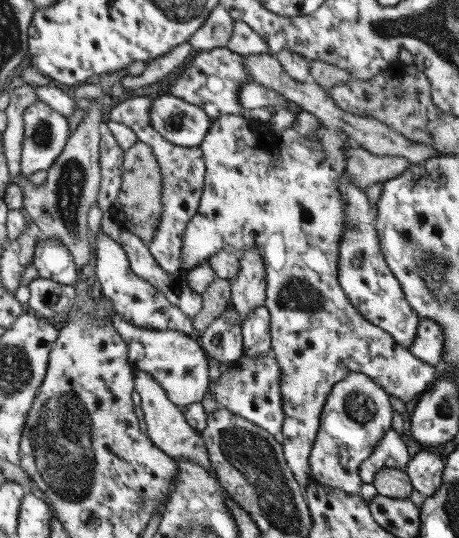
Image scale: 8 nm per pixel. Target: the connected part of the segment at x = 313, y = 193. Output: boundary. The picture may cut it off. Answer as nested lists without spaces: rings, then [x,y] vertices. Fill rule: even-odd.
[[[225,115],[221,119],[212,120],[211,127],[206,133],[203,143],[200,145],[204,151],[204,160],[206,161],[207,174],[204,194],[200,203],[200,210],[197,215],[189,222],[188,229],[184,235],[184,267],[189,271],[195,266],[209,262],[218,251],[230,247],[239,259],[242,259],[244,253],[247,253],[252,247],[256,247],[262,255],[267,270],[267,299],[266,306],[272,316],[272,352],[277,356],[277,360],[283,371],[283,397],[285,408],[285,421],[283,422],[284,433],[284,455],[288,460],[296,478],[300,480],[300,485],[307,487],[310,481],[310,463],[312,458],[313,445],[320,433],[320,425],[322,415],[324,414],[325,404],[328,401],[329,394],[332,394],[333,387],[348,378],[352,373],[363,373],[371,377],[377,384],[387,391],[390,395],[394,395],[403,402],[411,401],[415,397],[425,394],[435,383],[437,371],[433,364],[427,363],[425,360],[417,359],[411,350],[401,346],[393,338],[393,335],[385,331],[384,328],[377,327],[376,324],[369,322],[361,312],[357,311],[355,304],[345,293],[344,288],[340,284],[340,247],[346,234],[348,225],[348,213],[346,212],[346,199],[342,196],[340,190],[341,176],[346,173],[348,166],[348,145],[344,139],[340,138],[339,131],[332,128],[321,129],[320,138],[311,136],[306,138],[297,131],[296,123],[281,131],[273,131],[266,122],[251,120],[249,117],[241,117],[239,115]],[[271,215],[289,215],[289,221],[285,225],[285,229],[281,229],[279,233],[271,233]]]

